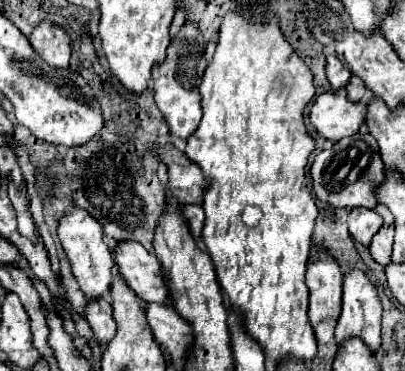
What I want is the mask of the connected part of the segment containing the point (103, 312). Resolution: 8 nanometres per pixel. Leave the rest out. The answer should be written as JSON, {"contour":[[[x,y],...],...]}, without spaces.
{"contour":[[[102,299],[102,303],[90,303],[86,309],[86,321],[90,329],[94,331],[94,337],[100,345],[108,345],[110,339],[116,335],[116,321],[112,317],[112,305],[106,303],[108,299]]]}

